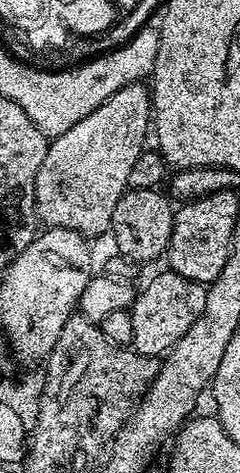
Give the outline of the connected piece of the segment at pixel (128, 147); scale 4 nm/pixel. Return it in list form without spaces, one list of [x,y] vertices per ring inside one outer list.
[[[133,83],[110,95],[102,107],[90,111],[90,115],[74,123],[70,131],[51,138],[46,159],[42,159],[42,167],[36,176],[36,211],[39,220],[54,229],[73,229],[89,239],[95,239],[99,233],[107,234],[112,227],[114,207],[118,207],[118,199],[122,199],[128,189],[130,167],[134,167],[138,155],[145,152],[144,136],[147,133],[149,136],[153,117],[149,86]]]

